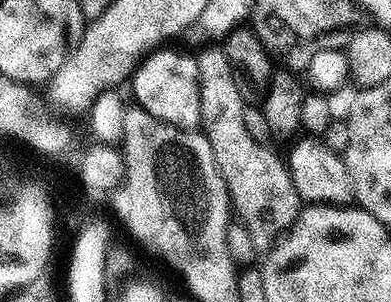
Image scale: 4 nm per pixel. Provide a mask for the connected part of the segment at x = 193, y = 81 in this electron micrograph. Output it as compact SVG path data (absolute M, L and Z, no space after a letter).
M157 49L144 56L132 72L131 83L133 81L136 106L151 113L151 117L181 127L185 131L200 128L201 98L196 58L192 54L184 55L181 51L165 50L169 49Z

